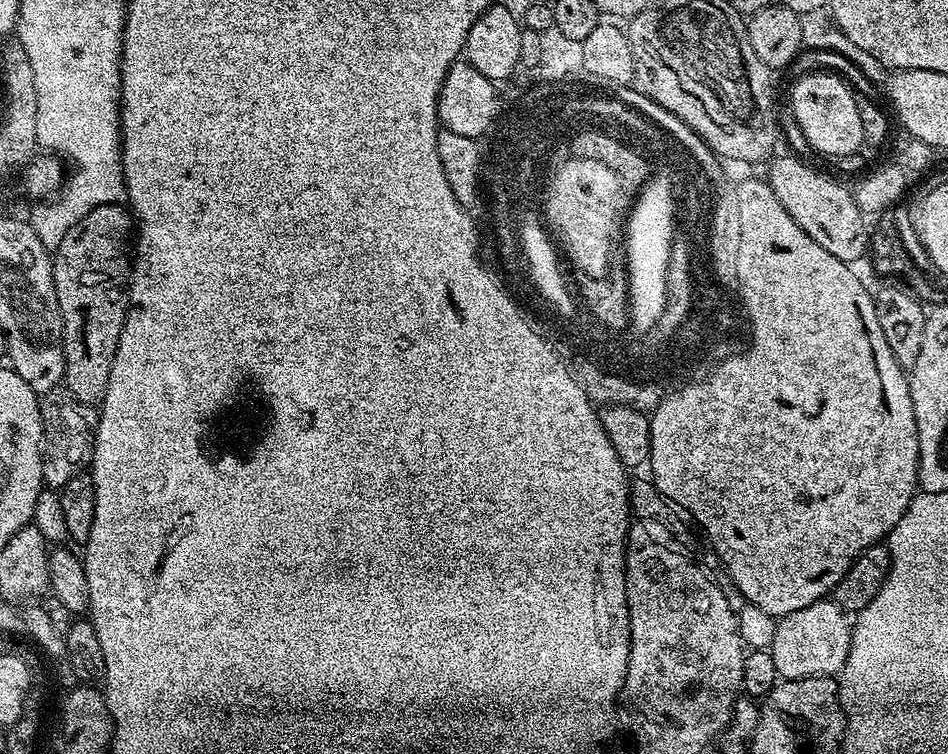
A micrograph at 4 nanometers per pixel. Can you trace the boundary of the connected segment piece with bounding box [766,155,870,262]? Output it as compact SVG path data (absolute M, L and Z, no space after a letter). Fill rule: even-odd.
M779 156L767 165L766 182L770 190L774 190L774 198L782 202L782 210L786 210L786 214L790 214L822 250L834 254L834 258L845 262L864 258L870 248L870 224L864 221L866 214L856 204L855 195L826 173L792 156Z

